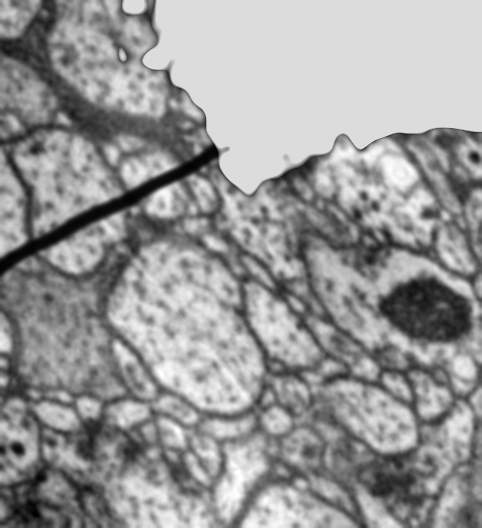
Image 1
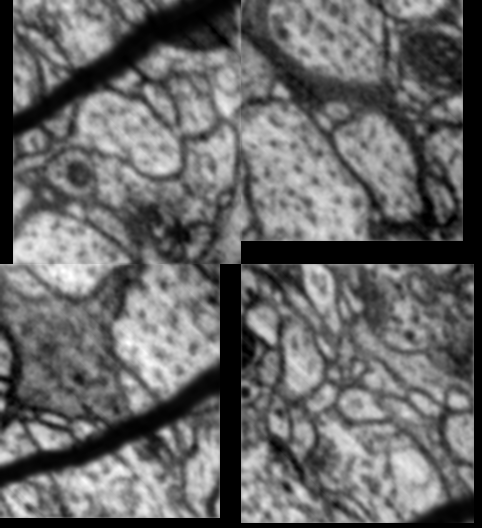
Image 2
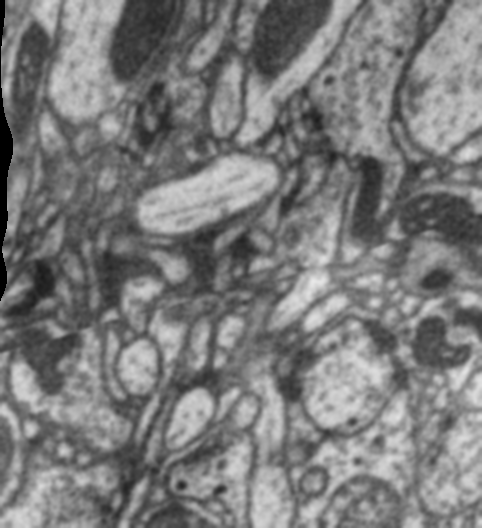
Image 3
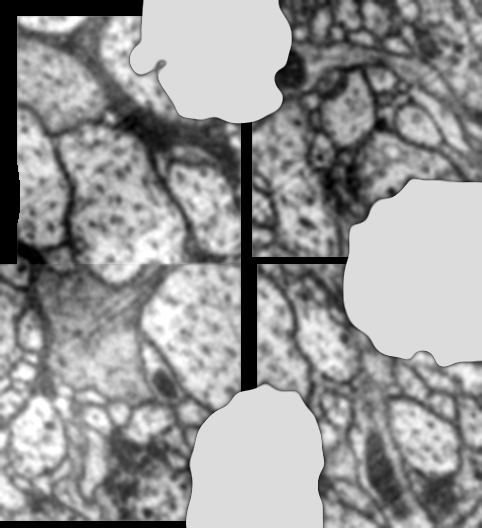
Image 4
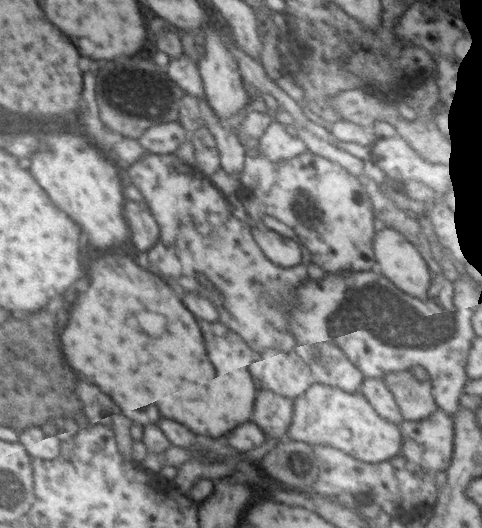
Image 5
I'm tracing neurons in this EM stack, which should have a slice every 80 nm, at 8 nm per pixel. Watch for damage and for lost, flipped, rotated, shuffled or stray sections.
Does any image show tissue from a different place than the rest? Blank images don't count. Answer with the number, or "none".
3

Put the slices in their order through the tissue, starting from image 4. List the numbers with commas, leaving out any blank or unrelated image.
4, 1, 2, 5

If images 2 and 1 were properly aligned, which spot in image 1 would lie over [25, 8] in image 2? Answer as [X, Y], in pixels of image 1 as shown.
[234, 237]

